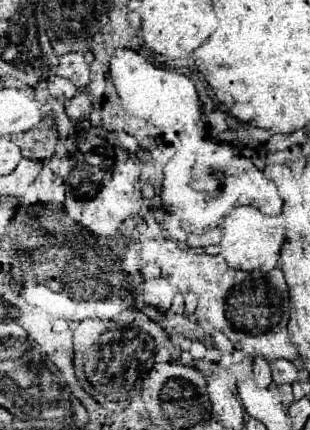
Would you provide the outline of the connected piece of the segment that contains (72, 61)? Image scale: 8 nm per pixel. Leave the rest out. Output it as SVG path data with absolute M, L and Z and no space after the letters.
M70 52L60 58L60 66L56 70L58 76L72 80L76 88L84 88L88 84L88 62L82 52Z

